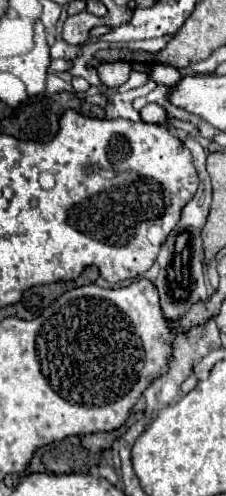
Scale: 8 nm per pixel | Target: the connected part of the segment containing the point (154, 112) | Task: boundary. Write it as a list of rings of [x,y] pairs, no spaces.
[[[148,104],[148,106],[144,106],[144,108],[140,110],[140,116],[142,116],[142,120],[148,122],[148,124],[162,124],[162,122],[168,120],[168,112],[166,112],[162,106],[158,106],[158,104]]]

